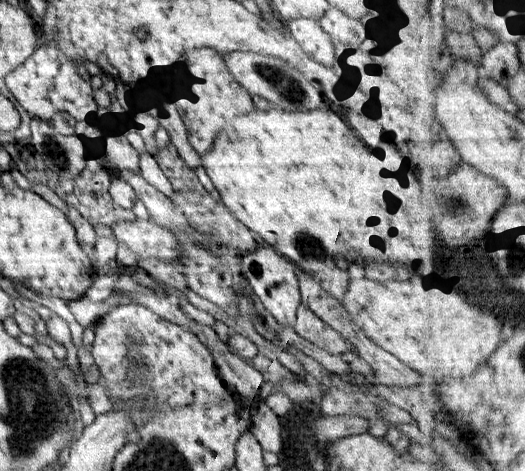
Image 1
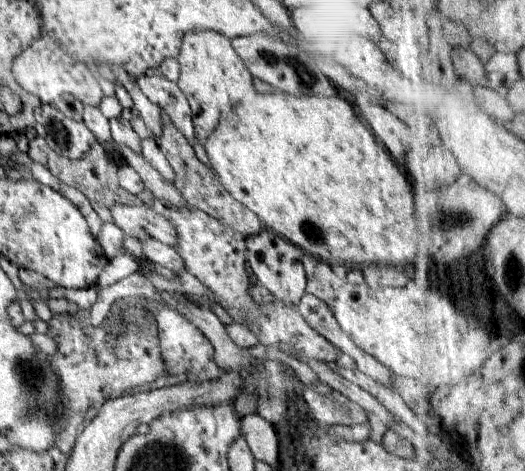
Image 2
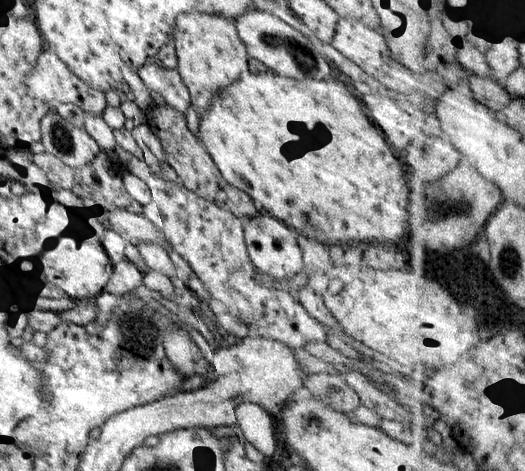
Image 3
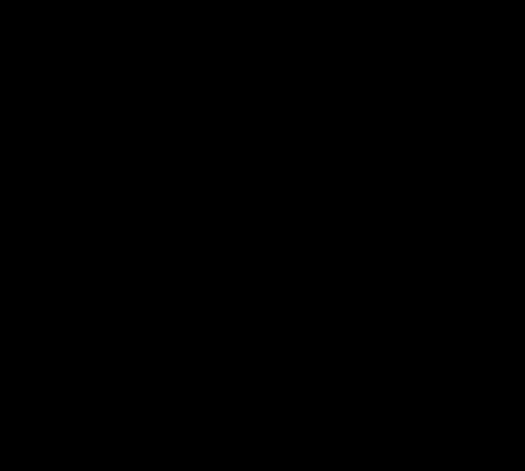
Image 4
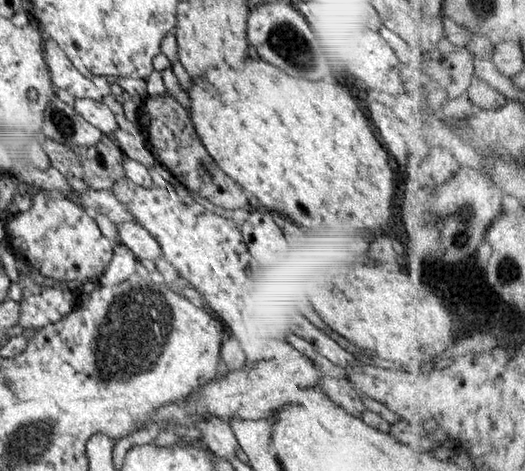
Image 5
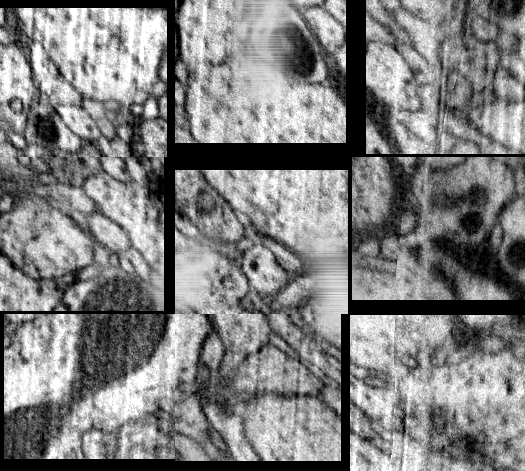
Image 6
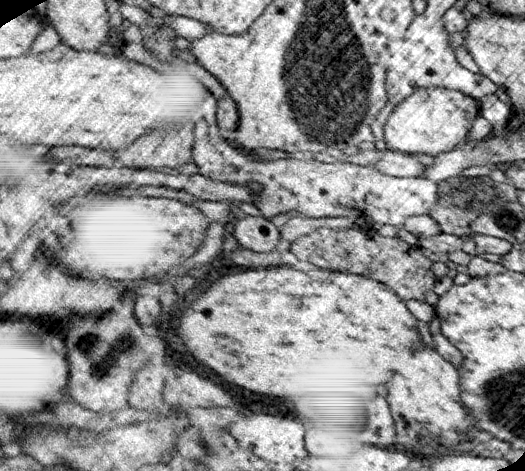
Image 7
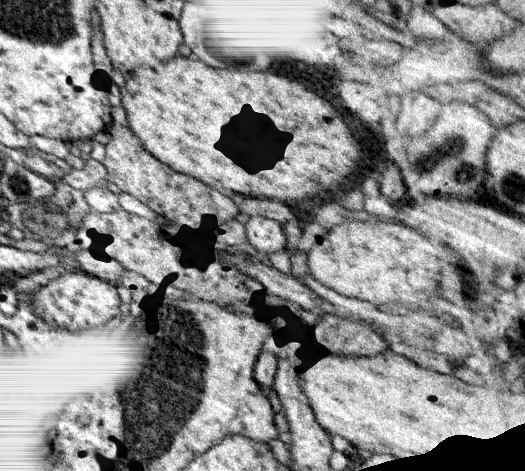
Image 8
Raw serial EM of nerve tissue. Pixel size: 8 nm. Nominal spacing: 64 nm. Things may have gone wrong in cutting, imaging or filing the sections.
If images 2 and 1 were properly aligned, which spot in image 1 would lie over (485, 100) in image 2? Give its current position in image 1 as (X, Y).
(490, 89)

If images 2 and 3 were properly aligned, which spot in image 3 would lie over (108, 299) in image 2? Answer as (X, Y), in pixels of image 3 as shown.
(112, 312)

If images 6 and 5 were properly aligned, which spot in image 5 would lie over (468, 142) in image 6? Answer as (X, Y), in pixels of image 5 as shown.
(444, 150)

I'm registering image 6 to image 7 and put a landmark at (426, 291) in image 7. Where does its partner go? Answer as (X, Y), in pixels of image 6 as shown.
(151, 115)

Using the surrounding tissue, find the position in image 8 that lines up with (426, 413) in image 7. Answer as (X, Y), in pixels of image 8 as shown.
(148, 23)

